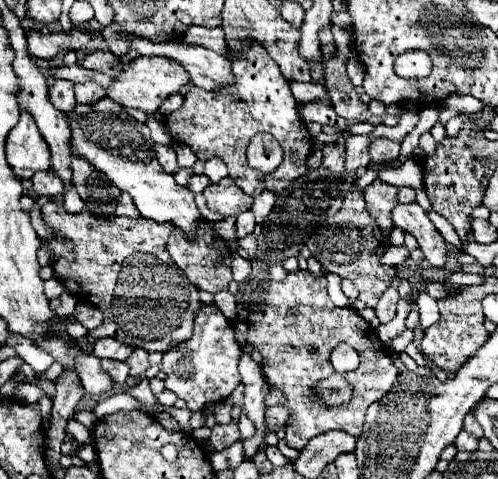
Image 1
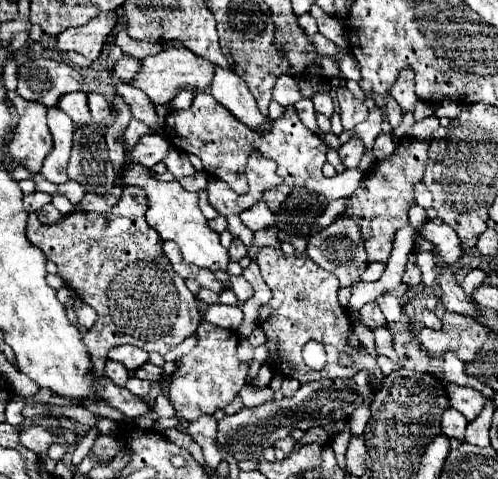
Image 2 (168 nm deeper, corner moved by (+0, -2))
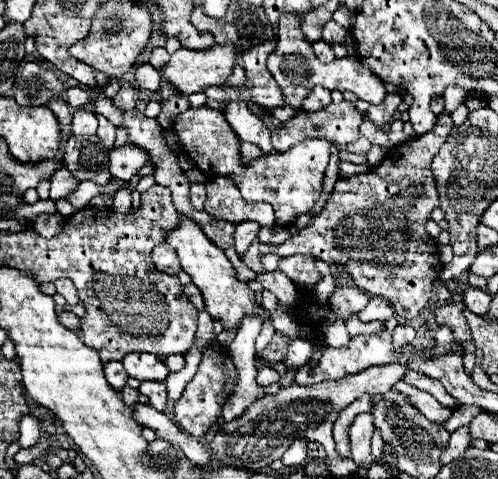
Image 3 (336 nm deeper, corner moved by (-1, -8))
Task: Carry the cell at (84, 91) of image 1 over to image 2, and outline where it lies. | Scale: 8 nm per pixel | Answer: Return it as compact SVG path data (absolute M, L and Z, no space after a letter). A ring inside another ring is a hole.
M91 92L87 94L87 102L89 102L89 110L91 110L91 118L93 122L103 122L109 118L109 104L105 100L103 94L97 94L97 92Z

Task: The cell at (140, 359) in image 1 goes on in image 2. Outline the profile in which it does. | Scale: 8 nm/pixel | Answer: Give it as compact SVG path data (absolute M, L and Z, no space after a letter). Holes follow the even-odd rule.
M145 362L143 366L139 366L139 370L135 370L135 378L141 378L141 380L151 380L151 382L159 382L161 380L161 368L151 364L151 362Z

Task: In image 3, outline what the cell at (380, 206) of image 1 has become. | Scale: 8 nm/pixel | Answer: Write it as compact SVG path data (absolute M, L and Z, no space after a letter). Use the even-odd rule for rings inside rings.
M442 112L428 134L394 146L374 170L338 180L324 210L312 216L310 224L296 236L281 245L271 245L270 252L278 256L308 252L308 256L326 264L344 264L360 290L390 300L398 316L412 320L428 304L432 288L440 280L438 242L434 248L434 240L426 230L432 210L438 208L430 164L452 126L450 114Z

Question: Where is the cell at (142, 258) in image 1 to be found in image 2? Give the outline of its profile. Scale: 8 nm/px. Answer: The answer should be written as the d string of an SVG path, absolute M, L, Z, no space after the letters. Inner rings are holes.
M129 186L129 188L123 188L121 200L119 200L117 206L111 208L109 212L69 212L69 214L63 214L61 220L55 222L55 224L43 224L43 222L39 222L37 214L29 214L29 224L27 224L27 238L29 238L29 242L35 244L35 246L39 246L39 248L45 252L47 260L53 260L53 262L57 264L59 276L61 276L61 280L69 286L69 290L71 290L75 296L79 296L83 302L87 302L91 308L95 308L97 314L99 314L99 320L95 322L95 326L89 328L89 330L85 332L85 336L83 336L83 342L85 342L85 346L87 346L87 352L89 352L91 364L93 364L91 374L87 374L87 378L103 376L101 368L103 368L103 364L105 364L105 360L107 360L109 348L115 348L115 346L121 346L121 344L131 344L131 346L137 346L137 348L141 348L141 350L159 352L161 356L165 356L169 350L177 348L185 338L193 336L195 330L197 330L197 324L199 324L197 300L195 300L195 296L191 294L191 290L185 286L185 280L173 270L171 262L167 262L167 258L165 258L165 254L163 254L163 250L161 250L163 240L161 240L159 234L145 222L145 210L147 210L147 198L145 198L145 194L143 194L139 188Z

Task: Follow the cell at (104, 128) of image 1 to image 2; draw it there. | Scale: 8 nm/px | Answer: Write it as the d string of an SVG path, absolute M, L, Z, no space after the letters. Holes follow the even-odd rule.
M131 120L129 126L123 132L123 150L125 150L125 162L121 166L121 174L119 180L123 186L137 186L147 194L147 224L151 228L155 228L159 232L159 236L163 240L175 240L183 252L185 262L209 268L211 272L215 272L215 276L229 288L229 274L227 274L227 264L229 264L229 254L227 250L219 244L219 234L213 232L207 226L207 218L203 216L203 212L199 210L199 196L197 192L187 192L179 182L163 182L159 178L155 178L155 170L147 170L145 166L135 166L135 162L131 162L131 146L135 146L135 142L139 142L141 136L153 132L149 126L145 126L143 122L139 124L137 120Z

